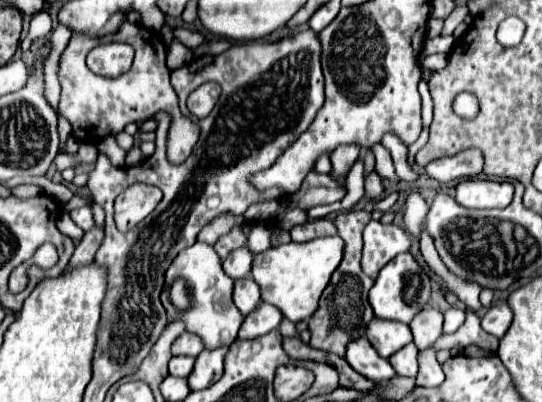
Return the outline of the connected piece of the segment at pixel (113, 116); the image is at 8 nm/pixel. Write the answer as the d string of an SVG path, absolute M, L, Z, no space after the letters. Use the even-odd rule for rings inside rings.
M123 20L117 32L109 36L95 36L75 32L59 58L59 82L61 82L61 100L59 100L59 116L67 118L73 128L73 136L79 142L99 144L103 136L121 132L131 122L143 122L153 118L157 112L165 110L173 116L173 124L168 132L167 156L173 164L181 164L193 150L199 138L199 126L193 124L189 118L181 116L177 94L169 82L169 68L165 66L165 44L155 30L149 30L141 24L131 24ZM101 42L125 42L135 48L135 60L129 72L121 74L119 78L101 78L93 74L87 64L85 56L89 50Z

